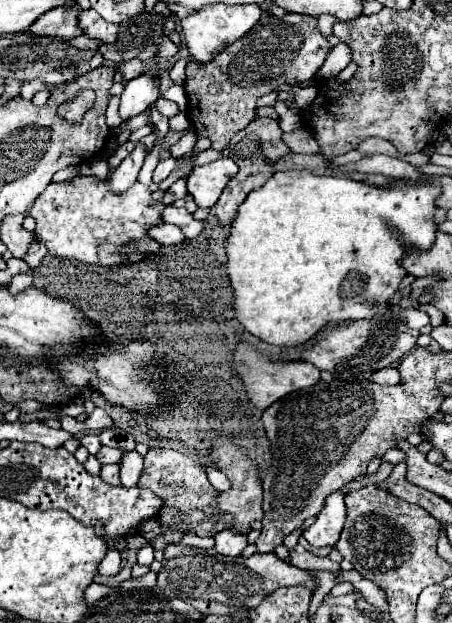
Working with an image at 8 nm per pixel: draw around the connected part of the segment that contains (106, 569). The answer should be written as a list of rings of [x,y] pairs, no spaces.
[[[109,550],[103,562],[99,564],[99,574],[103,576],[117,576],[121,570],[121,556],[117,550]]]

